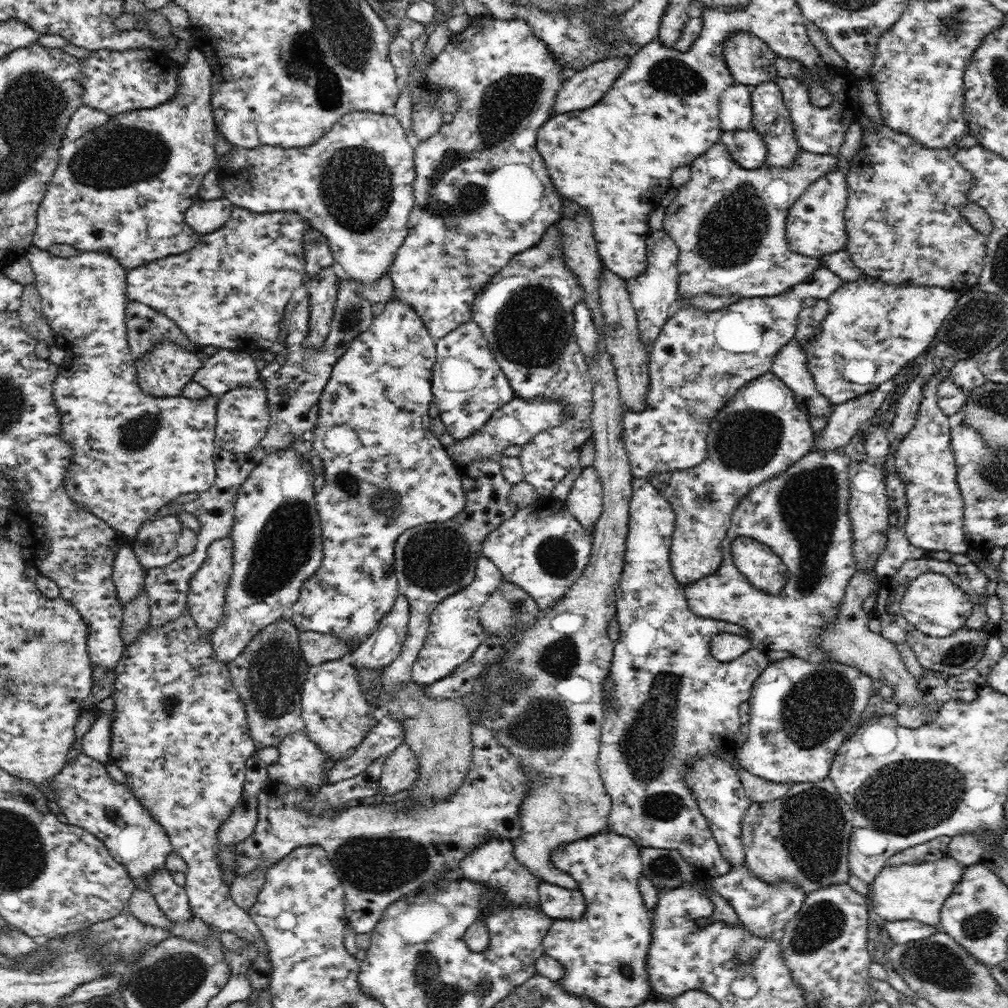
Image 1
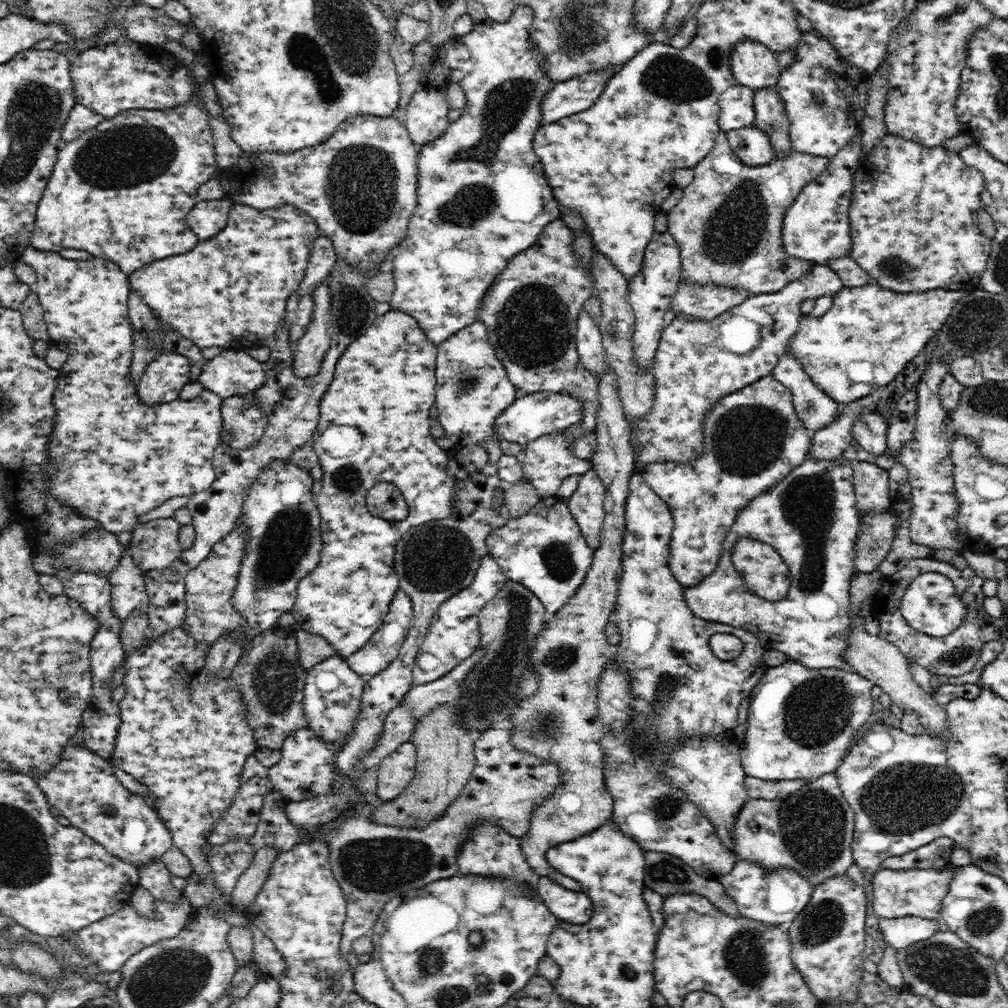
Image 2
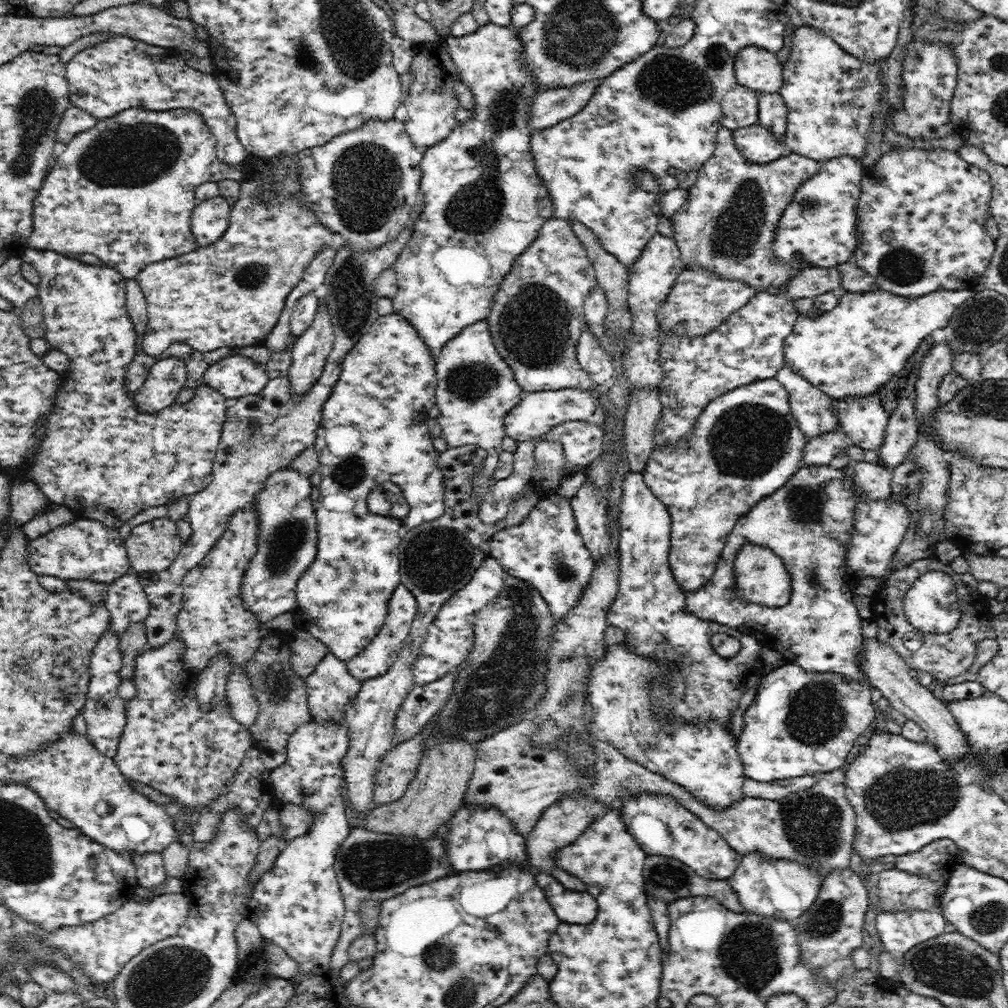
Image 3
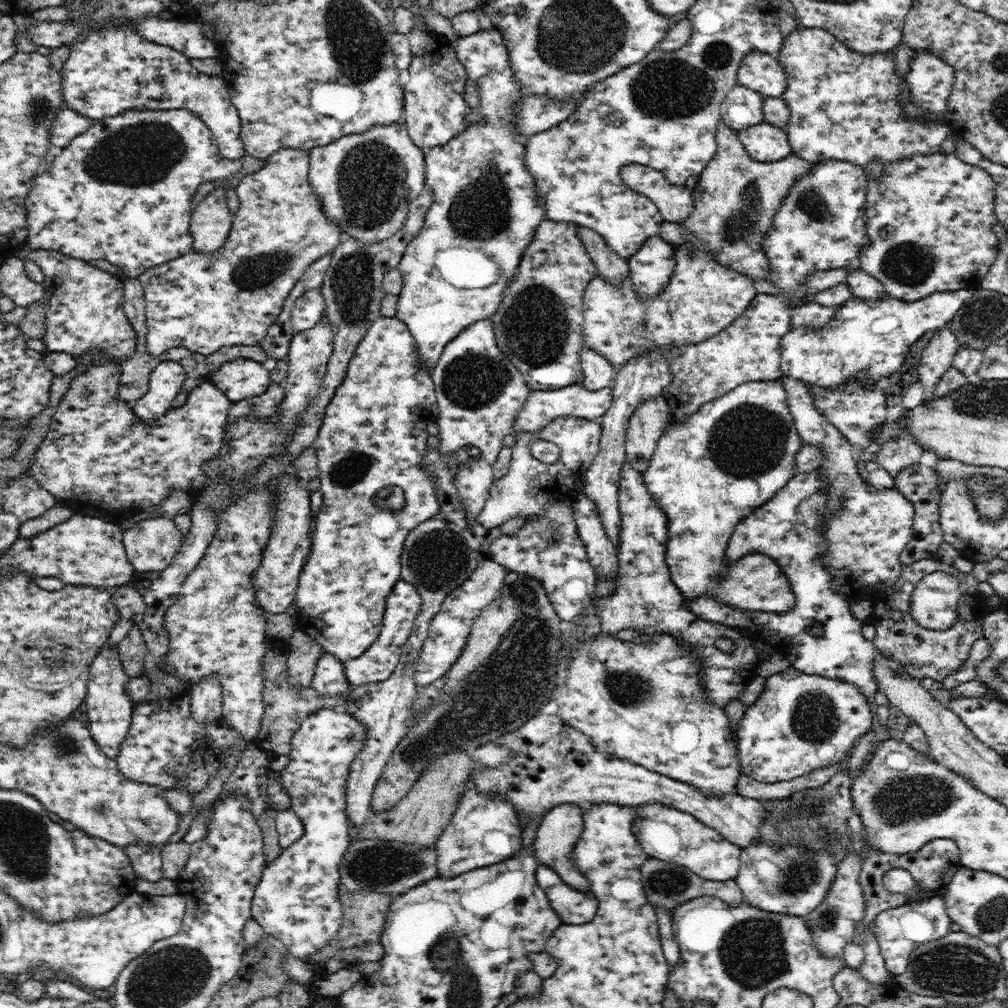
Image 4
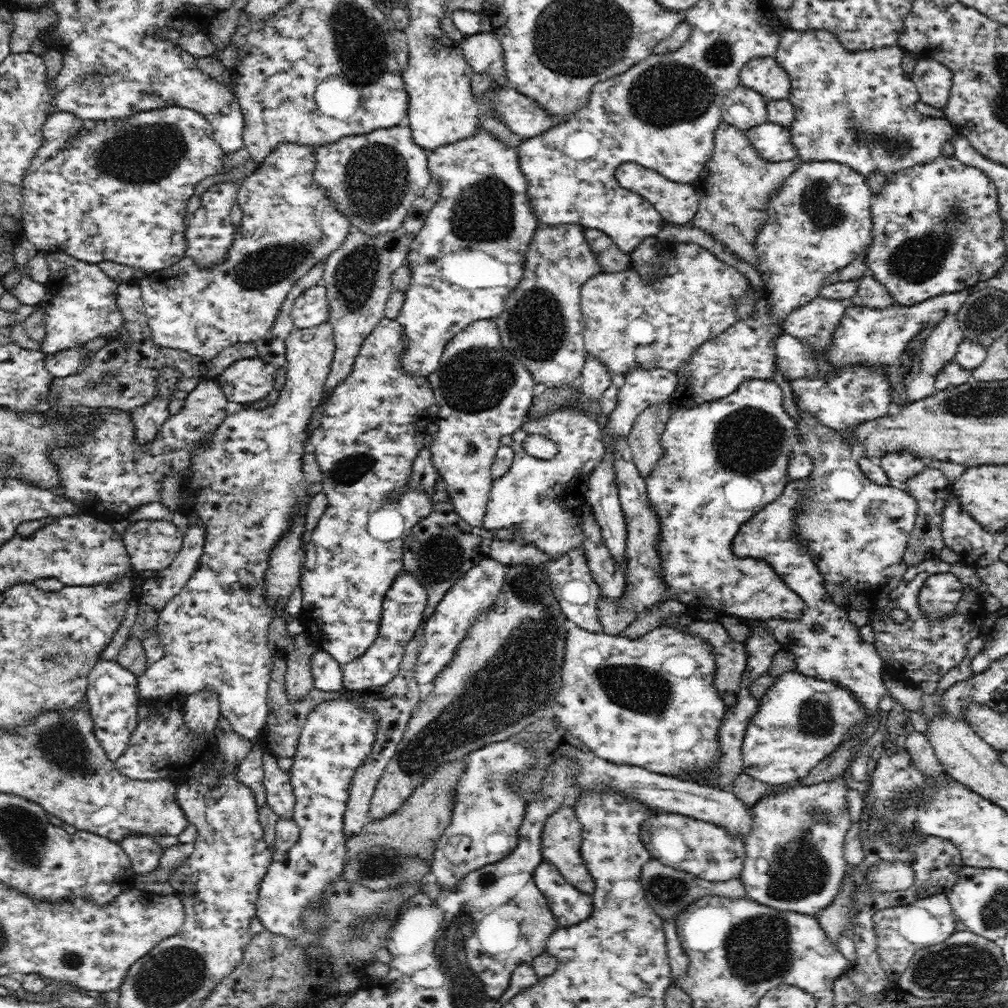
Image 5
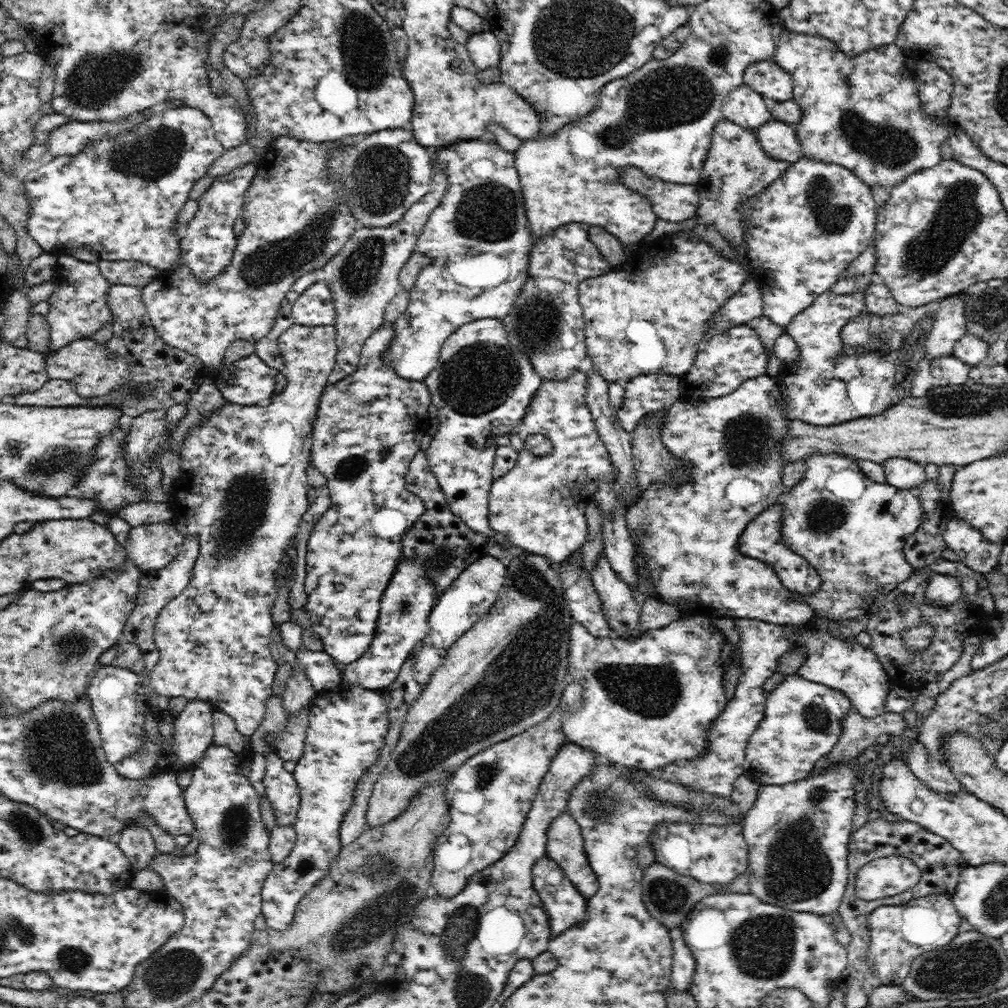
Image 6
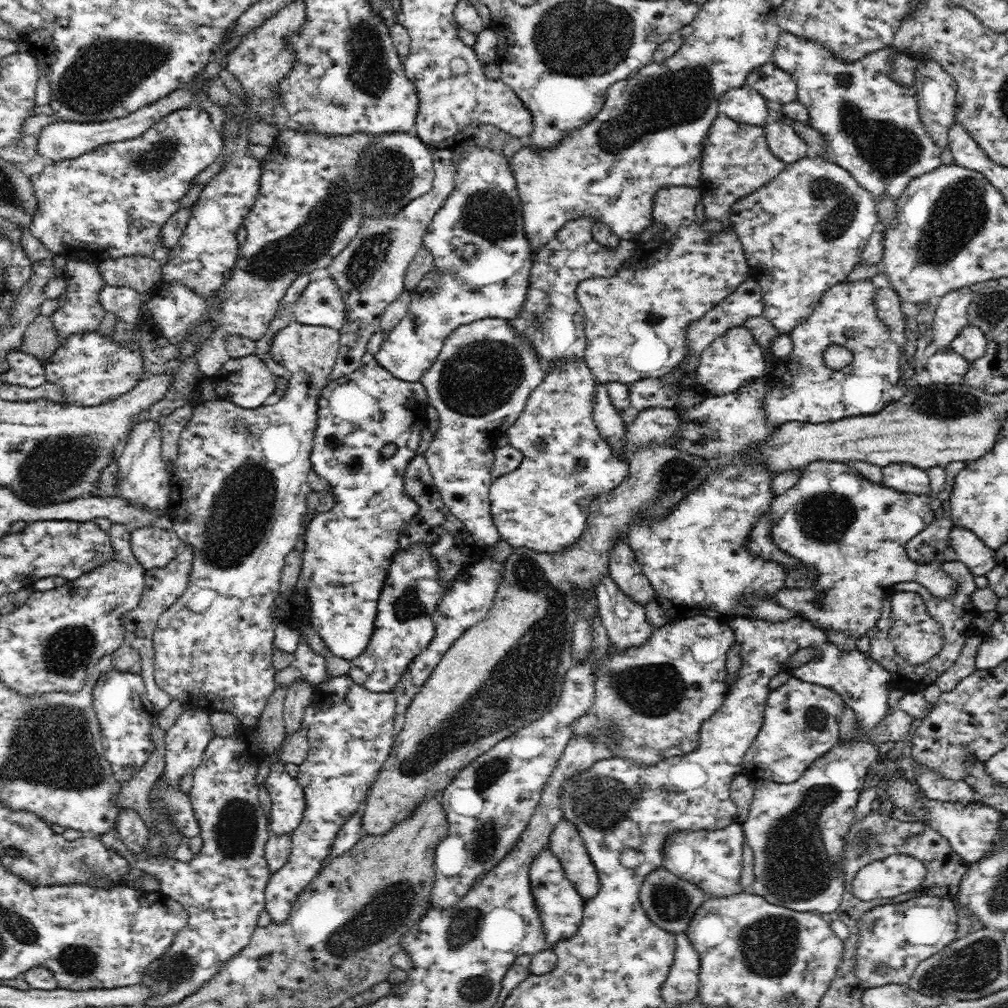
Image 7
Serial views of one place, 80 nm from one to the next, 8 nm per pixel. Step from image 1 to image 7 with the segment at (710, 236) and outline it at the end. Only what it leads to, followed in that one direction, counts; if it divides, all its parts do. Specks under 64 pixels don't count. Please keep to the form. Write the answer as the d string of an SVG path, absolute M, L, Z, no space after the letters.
M723 112L718 113L706 135L701 161L701 179L697 186L702 193L701 200L703 200L705 218L719 220L723 224L723 230L726 231L734 229L730 218L733 204L736 204L737 200L743 196L749 195L770 182L784 170L786 165L783 160L774 156L768 149L764 126L736 122L724 115Z

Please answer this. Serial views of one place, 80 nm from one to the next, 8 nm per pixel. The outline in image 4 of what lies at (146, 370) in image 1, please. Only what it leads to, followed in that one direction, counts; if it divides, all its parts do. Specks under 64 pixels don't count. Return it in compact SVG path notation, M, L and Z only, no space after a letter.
M173 360L160 362L150 374L148 392L136 400L133 410L138 419L150 424L161 420L173 408L175 396L185 383L186 371Z

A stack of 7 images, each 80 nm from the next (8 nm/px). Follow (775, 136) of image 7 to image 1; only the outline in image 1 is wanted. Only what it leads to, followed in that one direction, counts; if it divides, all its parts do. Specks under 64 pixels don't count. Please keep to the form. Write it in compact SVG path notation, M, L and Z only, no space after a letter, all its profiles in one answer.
M754 130L723 132L720 141L726 145L732 159L742 168L757 169L766 160L767 148L762 135Z

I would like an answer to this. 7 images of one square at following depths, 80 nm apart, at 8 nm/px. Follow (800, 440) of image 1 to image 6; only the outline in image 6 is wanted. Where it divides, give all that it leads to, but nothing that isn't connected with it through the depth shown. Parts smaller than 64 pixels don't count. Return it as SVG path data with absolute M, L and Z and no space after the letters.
M766 374L745 380L726 396L709 398L699 404L676 401L668 410L661 428L661 439L683 468L690 469L690 480L678 488L665 482L650 484L640 500L627 510L625 521L633 541L646 555L645 567L649 582L654 585L654 598L677 606L680 618L736 617L802 626L814 617L815 612L809 604L793 598L792 591L784 588L774 567L744 556L738 549L738 538L748 523L772 504L777 504L784 492L781 474L785 461L781 444L790 421L778 411L780 397L781 389L777 382Z

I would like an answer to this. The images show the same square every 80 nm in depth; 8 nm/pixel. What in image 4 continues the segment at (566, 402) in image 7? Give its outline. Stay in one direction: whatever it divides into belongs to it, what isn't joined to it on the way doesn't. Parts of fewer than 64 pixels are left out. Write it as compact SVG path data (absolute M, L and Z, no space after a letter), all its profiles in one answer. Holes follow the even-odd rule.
M558 416L552 424L531 434L515 435L509 471L492 483L486 504L476 520L486 528L494 528L519 514L528 523L534 516L542 514L550 502L574 502L582 492L576 486L582 482L584 484L586 471L600 450L601 432L601 421L586 422L574 416ZM536 439L544 439L559 446L560 454L555 463L546 464L534 458L529 444Z

